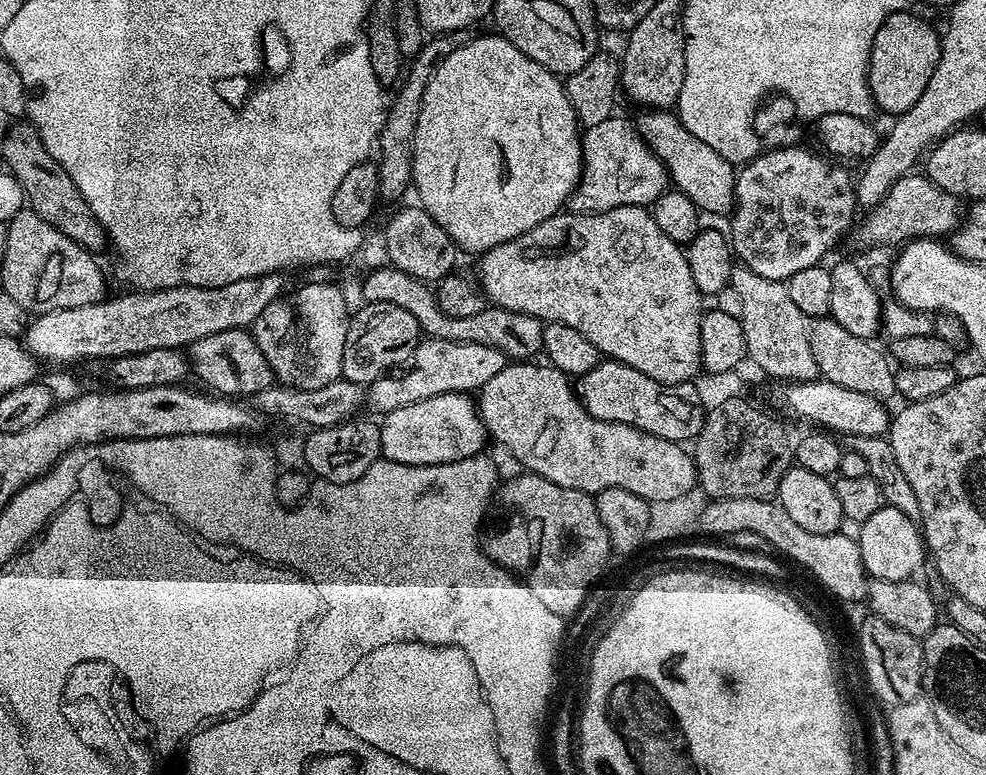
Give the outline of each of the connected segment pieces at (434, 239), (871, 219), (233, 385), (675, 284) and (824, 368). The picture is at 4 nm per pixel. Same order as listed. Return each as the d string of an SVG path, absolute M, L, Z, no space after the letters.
M413 206L413 208L400 208L388 220L388 225L384 228L384 248L388 251L387 263L391 267L402 270L408 276L413 276L416 280L425 282L439 282L446 276L453 275L456 264L458 249L456 244L430 218L430 214L425 208Z
M909 174L903 176L890 188L890 190L878 202L878 206L874 206L867 213L868 216L860 224L860 229L856 232L856 240L864 248L888 248L891 244L895 246L903 245L909 240L919 240L921 238L944 238L956 231L962 219L962 201L959 196L950 194L946 190L942 190L929 180L927 175Z
M247 328L238 330L222 330L222 334L210 334L210 338L198 338L198 342L190 345L190 364L204 385L213 393L225 398L251 398L258 390L266 390L272 383L272 367L258 350L258 342Z
M645 205L618 206L605 212L564 210L518 238L494 246L479 260L478 283L495 307L570 326L586 342L594 342L601 357L634 366L654 382L686 384L701 371L700 291L694 286L685 249L658 230L658 222Z
M831 318L817 319L811 325L808 337L812 360L823 379L846 386L846 390L860 390L862 394L870 394L885 402L896 396L896 372L888 365L887 358L875 348L872 340L854 338L850 330L838 326L838 322Z

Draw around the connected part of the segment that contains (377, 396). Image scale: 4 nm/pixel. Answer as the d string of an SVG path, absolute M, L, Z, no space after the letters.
M424 338L416 348L414 363L411 366L395 374L380 376L373 384L367 385L366 404L367 407L380 412L379 414L387 414L402 406L414 406L414 402L426 402L426 398L434 398L438 394L472 394L486 386L486 382L490 382L490 378L500 373L509 362L502 350L494 350L494 346L482 346L478 342Z

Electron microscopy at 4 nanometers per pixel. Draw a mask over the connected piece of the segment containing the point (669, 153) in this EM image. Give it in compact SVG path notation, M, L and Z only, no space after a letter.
M644 110L641 116L634 120L634 127L639 132L640 137L644 139L645 144L651 148L652 153L664 163L664 170L668 173L668 179L679 191L686 194L696 203L696 207L701 213L708 214L713 212L714 215L720 216L723 212L726 214L733 211L736 202L736 178L737 169L718 150L713 150L711 146L706 146L702 136L696 135L691 127L687 128L672 110Z

